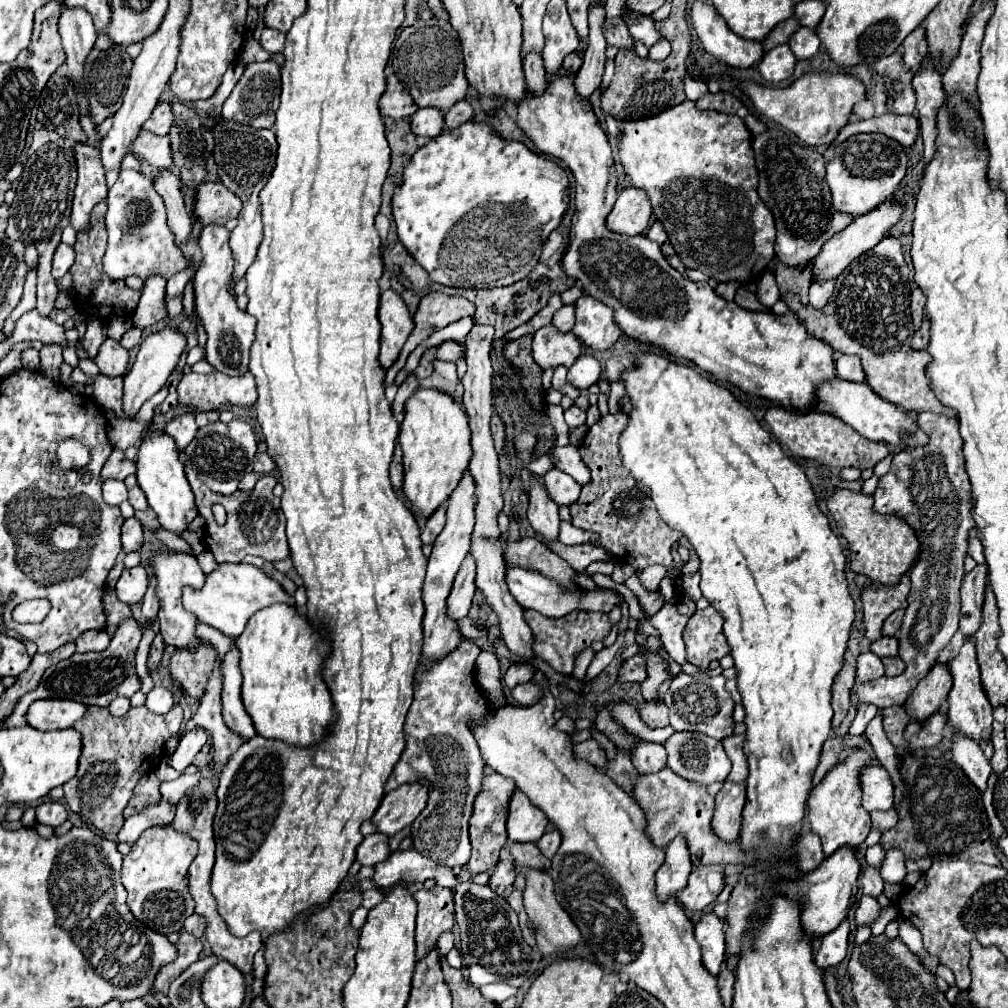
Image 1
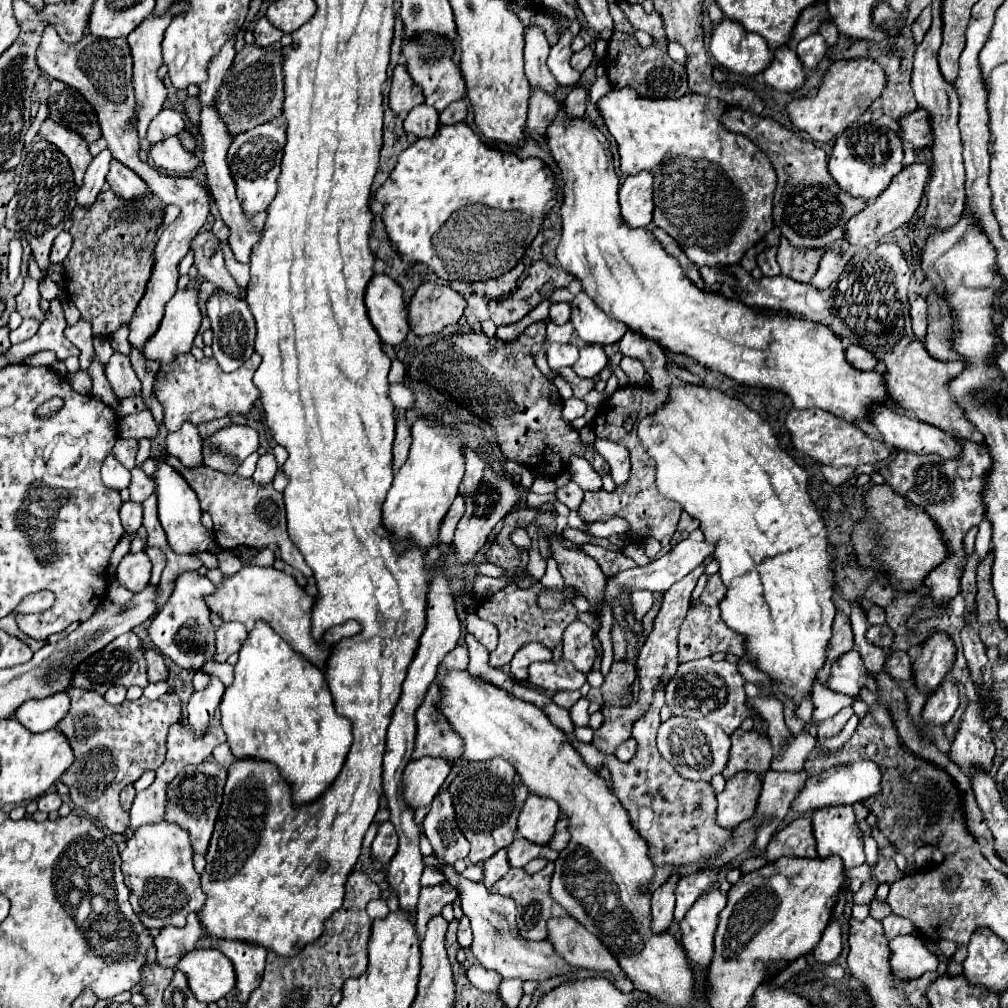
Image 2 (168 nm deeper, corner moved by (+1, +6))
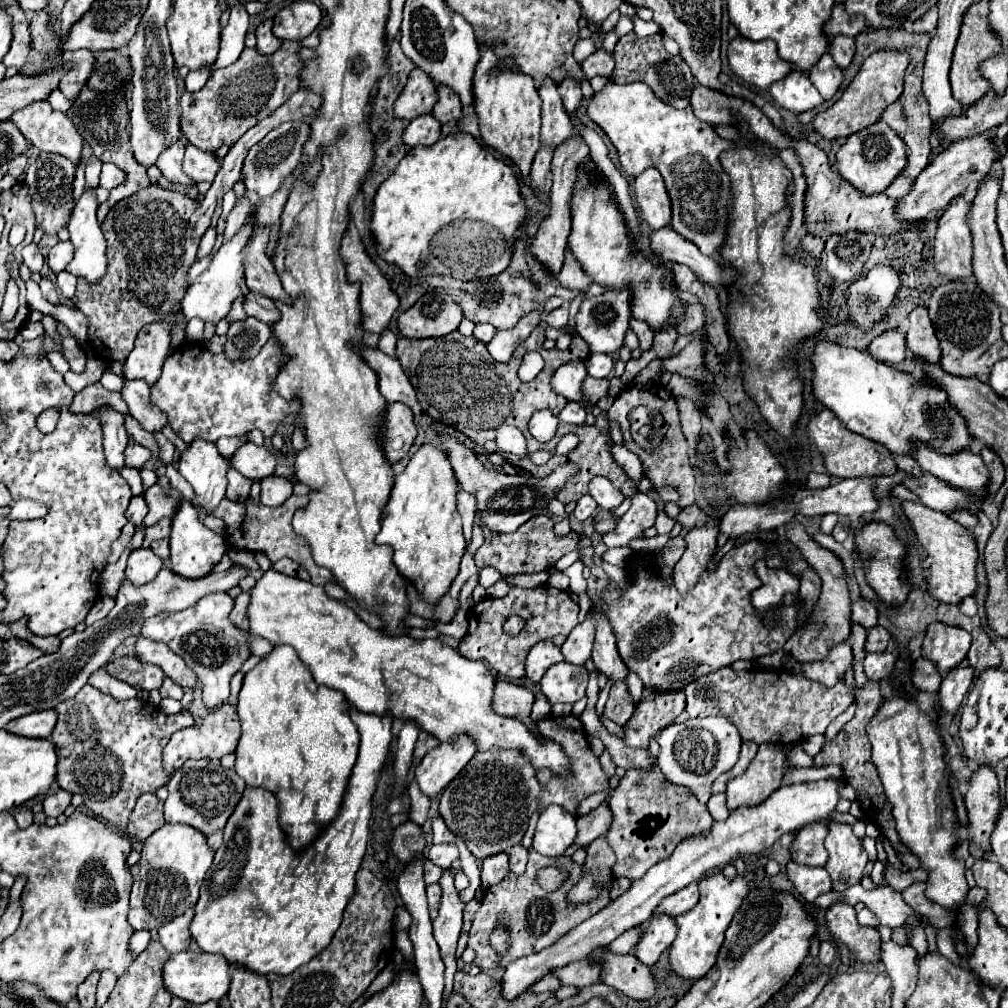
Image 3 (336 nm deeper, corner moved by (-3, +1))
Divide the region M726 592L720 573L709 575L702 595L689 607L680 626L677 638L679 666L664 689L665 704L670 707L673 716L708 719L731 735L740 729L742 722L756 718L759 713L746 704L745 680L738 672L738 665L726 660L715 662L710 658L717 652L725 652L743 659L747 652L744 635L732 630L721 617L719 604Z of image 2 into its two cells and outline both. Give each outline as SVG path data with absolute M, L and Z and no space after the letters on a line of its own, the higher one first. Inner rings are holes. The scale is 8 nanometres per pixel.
M720 573L709 575L702 595L697 598L696 603L689 607L688 613L680 626L677 638L679 664L710 657L717 652L734 654L740 659L745 658L747 649L744 635L732 630L721 617L719 604L725 598L726 592L727 588L722 582Z
M710 657L691 660L679 664L676 675L664 687L665 704L670 707L673 716L708 719L731 735L740 729L742 722L759 715L755 708L749 708L746 704L744 684L745 680L738 672L738 665L726 660L715 662Z

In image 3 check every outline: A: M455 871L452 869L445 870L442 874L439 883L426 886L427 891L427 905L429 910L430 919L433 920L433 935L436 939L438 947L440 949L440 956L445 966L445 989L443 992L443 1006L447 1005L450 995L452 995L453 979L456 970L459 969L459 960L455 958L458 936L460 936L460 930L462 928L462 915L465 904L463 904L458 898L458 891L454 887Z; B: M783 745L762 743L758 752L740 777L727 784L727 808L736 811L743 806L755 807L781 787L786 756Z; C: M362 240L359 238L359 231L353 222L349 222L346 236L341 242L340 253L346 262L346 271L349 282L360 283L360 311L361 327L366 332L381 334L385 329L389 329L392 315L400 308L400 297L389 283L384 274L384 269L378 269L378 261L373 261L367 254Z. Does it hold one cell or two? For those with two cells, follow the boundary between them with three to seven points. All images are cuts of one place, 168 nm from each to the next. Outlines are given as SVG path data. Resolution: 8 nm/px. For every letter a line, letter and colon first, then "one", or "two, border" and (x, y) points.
A: two, border (439, 883), (441, 895), (435, 920)
B: one
C: one

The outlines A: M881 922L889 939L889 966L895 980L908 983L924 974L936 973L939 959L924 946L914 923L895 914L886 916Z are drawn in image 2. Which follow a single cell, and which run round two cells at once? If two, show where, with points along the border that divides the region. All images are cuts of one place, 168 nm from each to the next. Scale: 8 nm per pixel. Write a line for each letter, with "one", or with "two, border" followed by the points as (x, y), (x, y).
A: two, border (917, 934), (901, 934), (889, 939)

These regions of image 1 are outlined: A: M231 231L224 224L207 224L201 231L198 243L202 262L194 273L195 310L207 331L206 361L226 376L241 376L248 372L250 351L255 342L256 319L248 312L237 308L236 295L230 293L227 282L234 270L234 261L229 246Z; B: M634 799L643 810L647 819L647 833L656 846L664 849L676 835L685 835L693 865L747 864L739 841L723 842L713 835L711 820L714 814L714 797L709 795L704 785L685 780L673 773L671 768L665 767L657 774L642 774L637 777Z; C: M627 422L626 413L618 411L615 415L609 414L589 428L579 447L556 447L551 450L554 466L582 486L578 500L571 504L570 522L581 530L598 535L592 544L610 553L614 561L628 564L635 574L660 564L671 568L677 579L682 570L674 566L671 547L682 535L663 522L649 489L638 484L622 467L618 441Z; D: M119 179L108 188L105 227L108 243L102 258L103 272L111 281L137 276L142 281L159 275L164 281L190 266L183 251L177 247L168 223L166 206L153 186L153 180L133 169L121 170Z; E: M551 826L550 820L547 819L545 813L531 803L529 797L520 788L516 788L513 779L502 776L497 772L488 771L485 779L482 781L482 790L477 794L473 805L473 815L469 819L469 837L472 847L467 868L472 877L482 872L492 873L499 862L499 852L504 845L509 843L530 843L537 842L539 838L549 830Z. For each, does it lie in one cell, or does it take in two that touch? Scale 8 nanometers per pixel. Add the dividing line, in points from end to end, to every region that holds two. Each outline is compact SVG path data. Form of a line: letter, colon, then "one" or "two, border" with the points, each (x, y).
A: one
B: one
C: two, border (578, 447), (580, 459), (589, 473), (589, 481), (582, 487)
D: one
E: two, border (515, 786), (507, 803), (505, 829), (508, 841)

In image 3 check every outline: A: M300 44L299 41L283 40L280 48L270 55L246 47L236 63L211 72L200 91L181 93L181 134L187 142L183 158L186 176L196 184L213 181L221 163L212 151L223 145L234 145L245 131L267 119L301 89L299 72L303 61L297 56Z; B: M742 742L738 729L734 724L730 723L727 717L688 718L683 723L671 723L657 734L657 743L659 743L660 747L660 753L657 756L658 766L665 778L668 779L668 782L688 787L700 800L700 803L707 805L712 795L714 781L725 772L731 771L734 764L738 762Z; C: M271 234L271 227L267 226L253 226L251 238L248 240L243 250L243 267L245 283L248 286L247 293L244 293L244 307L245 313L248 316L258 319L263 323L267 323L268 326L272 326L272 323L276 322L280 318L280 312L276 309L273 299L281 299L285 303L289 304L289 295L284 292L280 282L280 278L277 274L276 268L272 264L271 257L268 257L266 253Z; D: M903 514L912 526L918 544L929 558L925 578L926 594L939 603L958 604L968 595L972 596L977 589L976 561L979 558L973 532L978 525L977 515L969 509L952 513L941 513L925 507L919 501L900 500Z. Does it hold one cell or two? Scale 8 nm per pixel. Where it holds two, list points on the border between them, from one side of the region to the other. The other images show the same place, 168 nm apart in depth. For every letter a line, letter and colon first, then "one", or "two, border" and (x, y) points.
A: two, border (187, 144), (191, 143), (202, 150), (211, 151)
B: one
C: two, border (248, 290), (260, 292), (272, 299)
D: two, border (948, 516), (951, 516), (972, 532)

